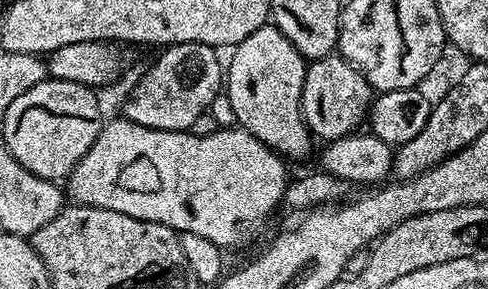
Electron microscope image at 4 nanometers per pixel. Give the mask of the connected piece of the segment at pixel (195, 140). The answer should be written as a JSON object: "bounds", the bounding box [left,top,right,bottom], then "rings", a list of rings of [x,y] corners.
{"bounds":[67,119,287,247],"rings":[[[126,119],[118,120],[119,121],[106,120],[104,124],[102,124],[99,135],[95,139],[95,143],[91,143],[87,155],[83,155],[83,159],[79,159],[77,166],[69,172],[67,178],[69,189],[67,185],[67,193],[76,204],[114,209],[123,215],[131,215],[140,221],[163,223],[167,227],[177,230],[178,234],[190,233],[191,235],[203,235],[203,239],[211,239],[211,243],[222,247],[243,244],[244,241],[264,223],[265,216],[267,216],[277,204],[279,206],[282,204],[287,184],[287,176],[285,177],[286,158],[276,153],[273,149],[268,149],[258,137],[251,135],[245,129],[240,127],[217,128],[211,135],[196,137],[192,131],[177,132],[175,130],[157,130],[147,126],[140,126],[139,123],[131,122]]]}

